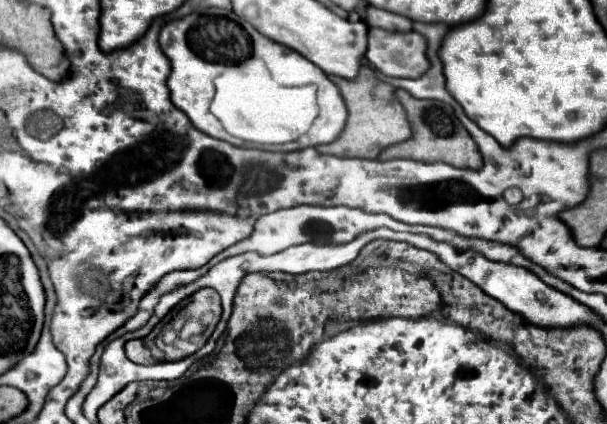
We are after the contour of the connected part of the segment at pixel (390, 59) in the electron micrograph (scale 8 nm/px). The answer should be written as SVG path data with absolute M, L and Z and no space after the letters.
M370 27L366 59L388 77L416 79L430 67L426 57L426 39L416 31L390 33Z

